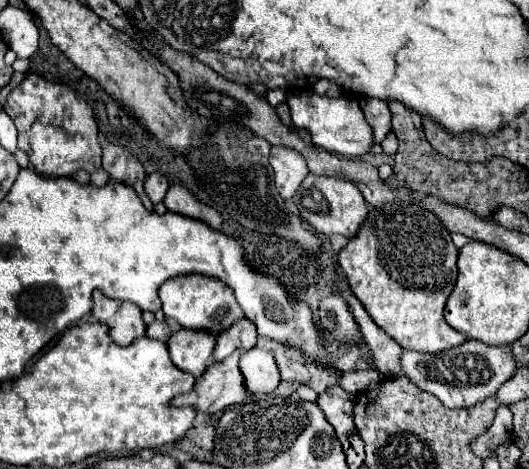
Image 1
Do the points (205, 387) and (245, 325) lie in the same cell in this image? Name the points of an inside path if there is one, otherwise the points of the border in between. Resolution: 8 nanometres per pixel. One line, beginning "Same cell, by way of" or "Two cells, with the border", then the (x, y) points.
Two cells, with the border (212, 360), (222, 361), (225, 360), (228, 356), (231, 356), (235, 351), (243, 351)

